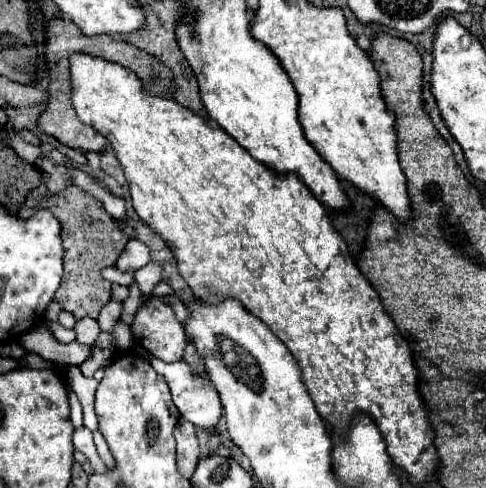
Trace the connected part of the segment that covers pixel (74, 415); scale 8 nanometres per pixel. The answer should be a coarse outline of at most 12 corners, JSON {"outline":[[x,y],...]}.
{"outline":[[69,390],[69,404],[71,404],[71,420],[75,428],[81,422],[81,402]]}

